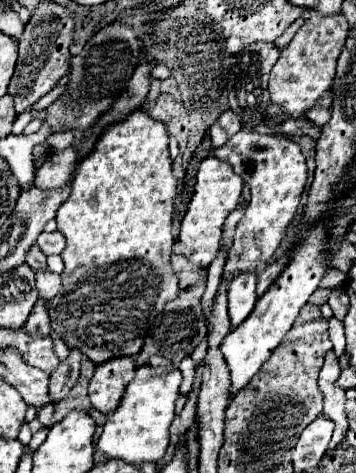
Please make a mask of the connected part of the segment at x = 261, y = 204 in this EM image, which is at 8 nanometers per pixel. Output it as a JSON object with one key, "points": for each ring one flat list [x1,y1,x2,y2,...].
{"points":[[240,130,224,146,216,148,214,156,218,160,230,162,234,172,240,174,242,180,252,188,250,204,244,218,236,226,236,238,232,242,230,256,222,274,226,284,230,284,234,276,242,272,260,272,272,260,276,248,286,236,288,224,296,216,308,172,300,146,284,136,266,136]]}

